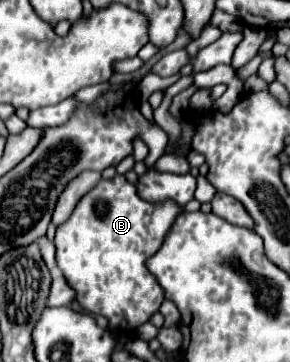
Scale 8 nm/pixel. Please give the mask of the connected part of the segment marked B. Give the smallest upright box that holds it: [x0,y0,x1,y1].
[54,176,184,332]

